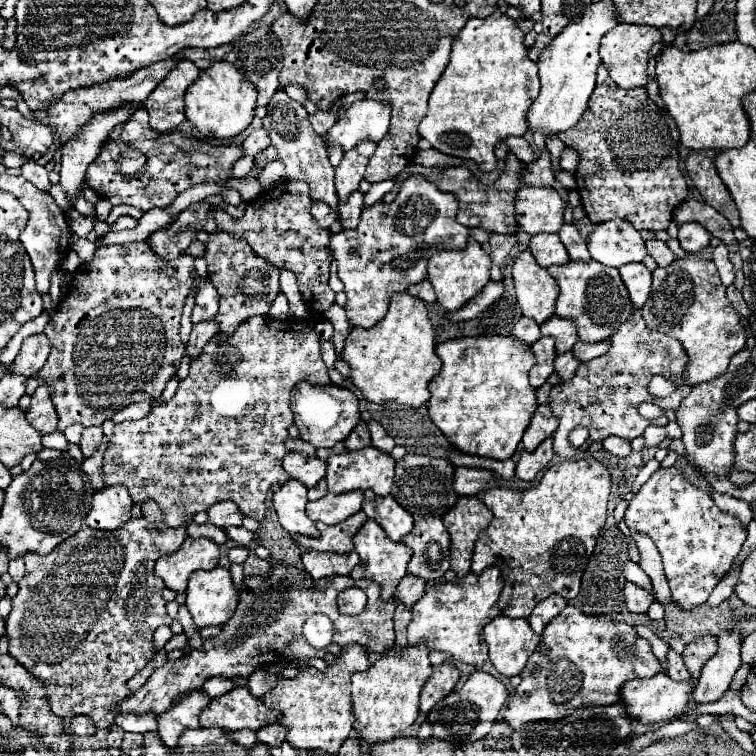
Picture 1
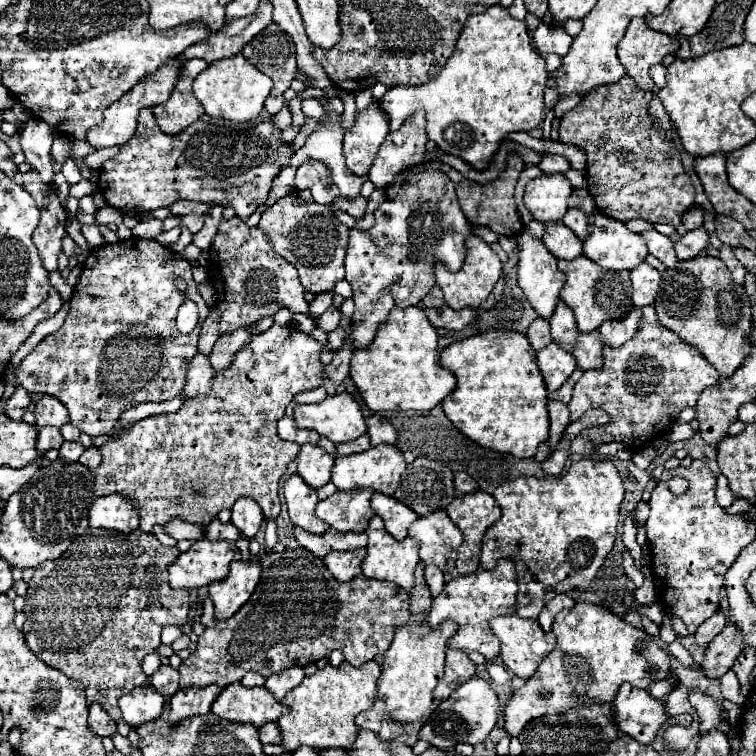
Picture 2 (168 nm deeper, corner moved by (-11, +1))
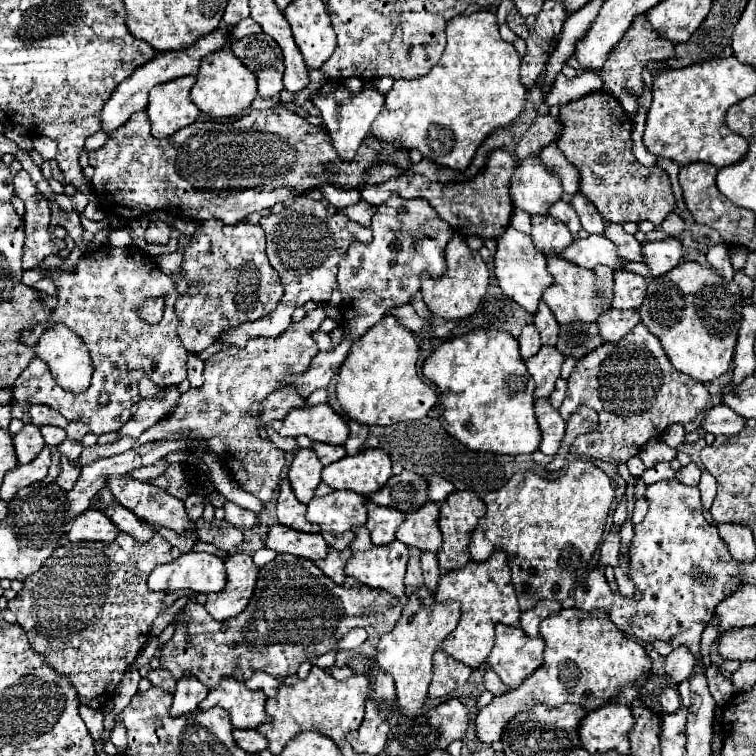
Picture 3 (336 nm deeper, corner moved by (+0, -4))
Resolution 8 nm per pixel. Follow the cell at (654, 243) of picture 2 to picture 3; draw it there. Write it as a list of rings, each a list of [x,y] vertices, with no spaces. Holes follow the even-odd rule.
[[[611,223],[607,227],[607,231],[605,231],[605,237],[611,239],[617,245],[617,251],[619,251],[619,255],[623,259],[627,259],[627,261],[641,261],[641,257],[643,257],[641,255],[643,243],[639,243],[633,235],[627,235],[621,225]]]

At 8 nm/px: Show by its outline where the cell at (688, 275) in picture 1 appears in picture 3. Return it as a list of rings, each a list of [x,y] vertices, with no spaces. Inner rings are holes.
[[[681,261],[669,273],[651,279],[639,309],[643,325],[661,341],[677,371],[709,383],[729,371],[741,325],[743,299],[735,281],[719,277],[695,261]]]

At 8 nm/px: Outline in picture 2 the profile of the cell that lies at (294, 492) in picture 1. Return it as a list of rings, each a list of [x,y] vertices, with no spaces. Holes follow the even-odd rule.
[[[292,474],[286,480],[284,496],[286,496],[288,514],[294,526],[300,526],[314,534],[324,534],[328,530],[328,524],[318,520],[314,514],[314,508],[318,504],[316,490],[310,490],[310,486],[306,486],[306,482],[298,474]]]

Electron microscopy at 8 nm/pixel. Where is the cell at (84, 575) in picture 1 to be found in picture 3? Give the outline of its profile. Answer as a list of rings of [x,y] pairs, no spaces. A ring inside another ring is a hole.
[[[119,533],[113,543],[67,543],[57,547],[41,569],[25,579],[25,587],[15,599],[9,601],[9,609],[17,615],[17,623],[27,633],[35,653],[45,655],[49,667],[71,681],[83,705],[103,709],[111,703],[123,673],[135,663],[137,653],[149,639],[151,623],[157,619],[165,595],[149,591],[147,577],[155,565],[173,561],[169,549],[171,544],[159,534],[149,543],[139,543],[125,533]]]

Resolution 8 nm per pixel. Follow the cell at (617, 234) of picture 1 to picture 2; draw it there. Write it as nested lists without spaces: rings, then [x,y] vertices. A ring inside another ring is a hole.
[[[596,214],[594,230],[584,240],[584,256],[608,270],[632,270],[644,262],[648,248],[644,246],[644,238],[640,238],[640,234],[636,232],[630,232],[622,222],[616,222],[614,218],[608,218],[604,214]]]

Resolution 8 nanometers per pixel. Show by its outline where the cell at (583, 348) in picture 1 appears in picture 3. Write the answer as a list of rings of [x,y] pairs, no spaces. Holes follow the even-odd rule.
[[[609,309],[597,319],[597,327],[605,343],[617,343],[637,323],[641,323],[637,309]]]

